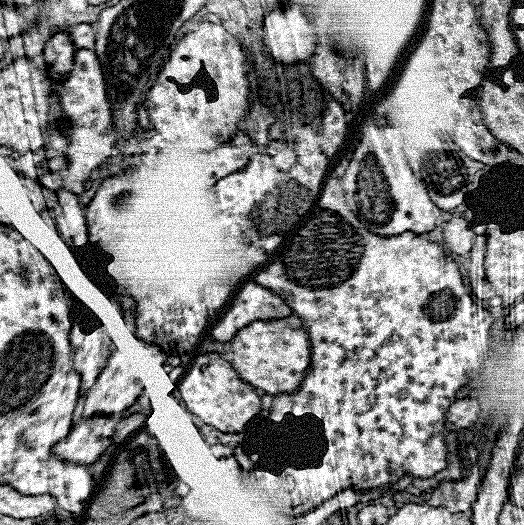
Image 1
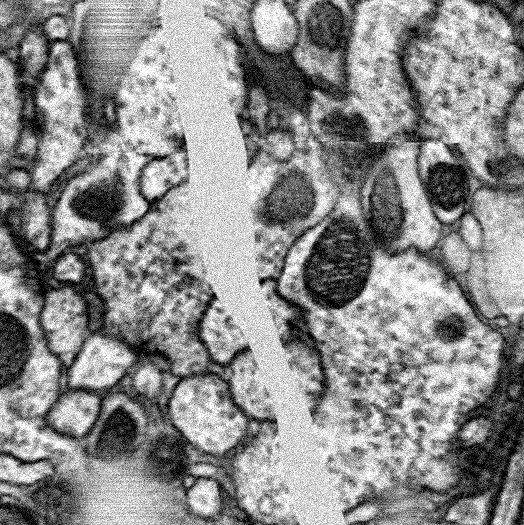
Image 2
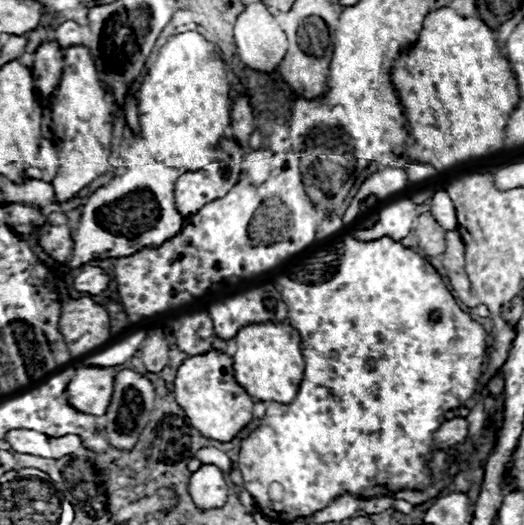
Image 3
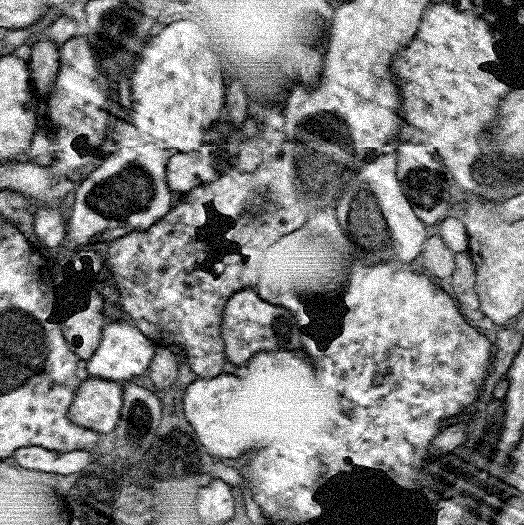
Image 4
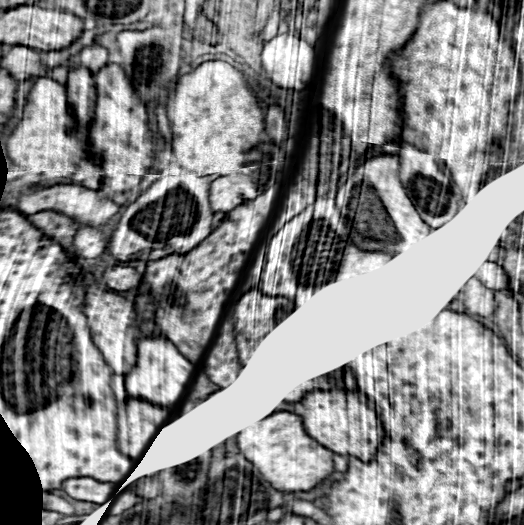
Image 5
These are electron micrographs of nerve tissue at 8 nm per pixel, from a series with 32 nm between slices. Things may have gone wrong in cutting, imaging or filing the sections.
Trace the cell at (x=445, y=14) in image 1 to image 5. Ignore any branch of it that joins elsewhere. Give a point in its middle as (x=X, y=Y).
(x=460, y=78)

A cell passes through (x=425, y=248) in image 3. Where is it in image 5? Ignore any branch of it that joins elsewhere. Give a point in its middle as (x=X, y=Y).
(x=477, y=299)

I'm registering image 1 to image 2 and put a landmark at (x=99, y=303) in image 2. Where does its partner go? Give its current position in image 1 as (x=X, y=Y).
(x=133, y=304)

